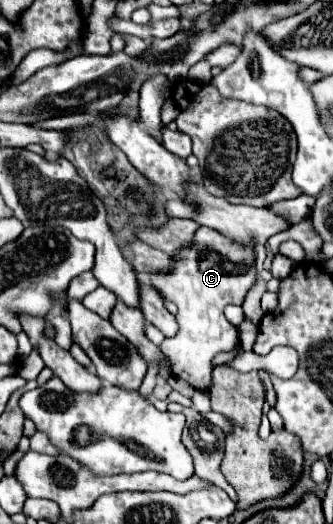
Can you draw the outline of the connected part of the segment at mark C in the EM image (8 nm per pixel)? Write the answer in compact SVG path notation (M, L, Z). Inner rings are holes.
M202 226L196 236L194 236L194 244L188 250L182 250L178 256L174 256L174 270L170 274L154 274L150 276L150 284L154 288L158 288L158 292L172 300L178 306L178 314L176 314L176 322L178 322L178 332L176 336L164 340L160 344L160 350L170 356L170 360L174 360L174 376L186 380L188 384L192 384L196 390L210 390L212 388L212 360L220 354L220 352L240 352L238 346L238 334L236 328L224 318L224 306L232 304L232 302L242 302L246 292L250 290L250 284L254 284L256 278L256 270L254 270L254 252L248 248L238 248L238 244L234 244L232 240L224 238L220 232L214 232L212 228Z

